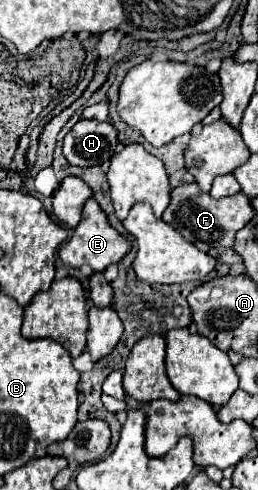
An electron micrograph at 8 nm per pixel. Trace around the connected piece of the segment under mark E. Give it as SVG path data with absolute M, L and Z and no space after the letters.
M90 197L90 199L84 203L80 223L74 227L72 237L60 247L58 257L62 259L62 263L66 263L66 265L70 265L70 267L88 265L92 271L100 273L100 271L104 271L110 263L118 263L120 257L124 257L128 251L130 251L130 241L128 241L126 237L122 237L122 235L108 223L104 211L102 211L102 209L98 207L98 203Z

